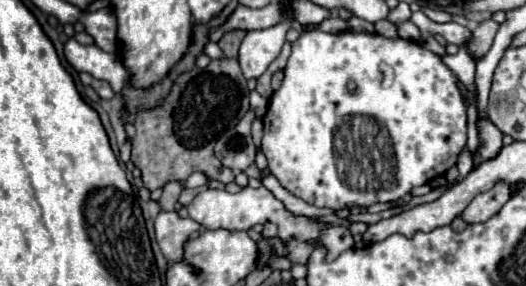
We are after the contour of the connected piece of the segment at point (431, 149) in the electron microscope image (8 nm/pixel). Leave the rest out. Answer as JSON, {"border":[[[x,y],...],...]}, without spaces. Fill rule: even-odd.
{"border":[[[313,29],[293,43],[283,73],[285,79],[269,99],[263,117],[265,135],[261,149],[271,175],[295,197],[315,207],[337,211],[403,199],[413,187],[425,185],[455,167],[459,153],[467,145],[467,107],[457,85],[459,79],[437,53],[415,41],[353,31],[333,35]],[[383,67],[391,67],[391,83],[385,83],[385,75],[389,73]],[[349,81],[355,81],[355,93],[347,91],[345,85]],[[355,115],[373,119],[361,121]]]}

